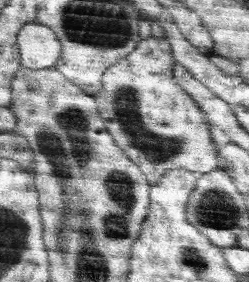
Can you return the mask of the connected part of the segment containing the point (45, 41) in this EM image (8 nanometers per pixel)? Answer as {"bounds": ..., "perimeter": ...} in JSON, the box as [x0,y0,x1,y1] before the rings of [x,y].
{"bounds":[19,22,63,70],"perimeter":[[[40,22],[30,23],[19,34],[23,66],[38,70],[56,67],[63,57],[58,33]]]}

